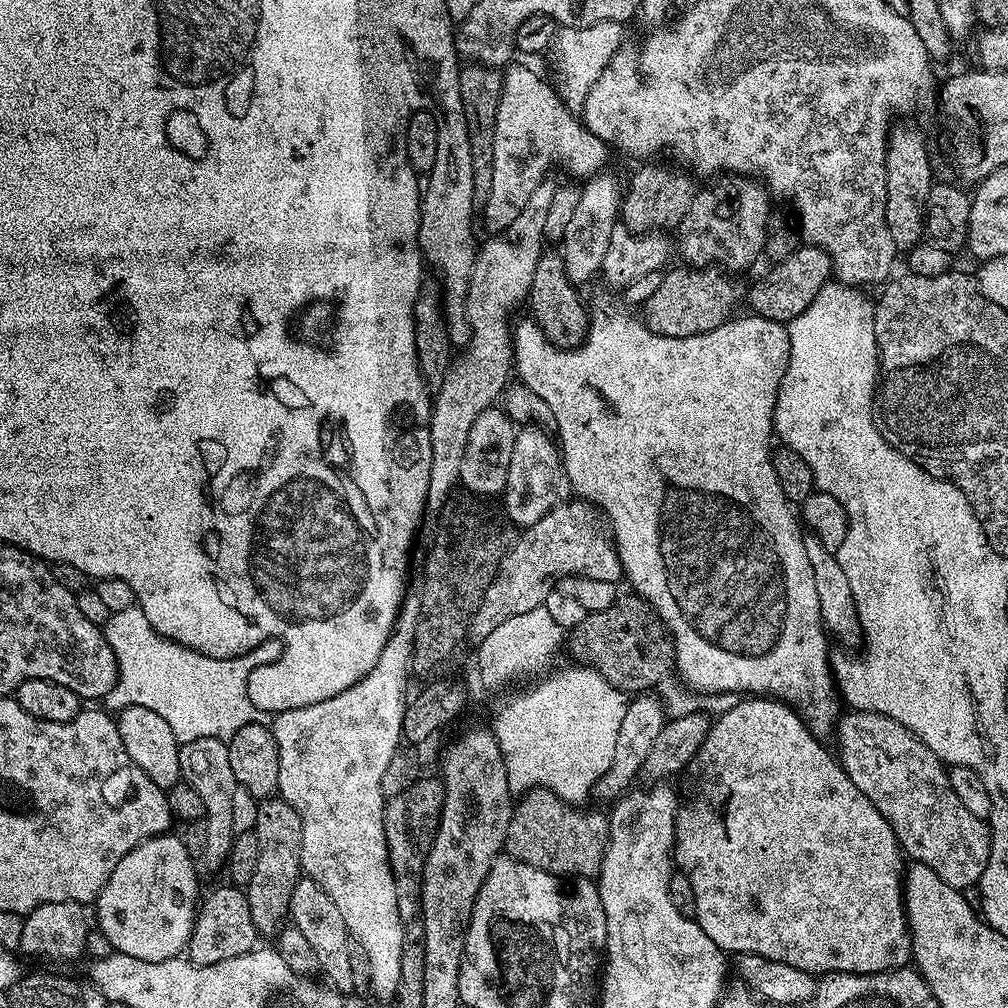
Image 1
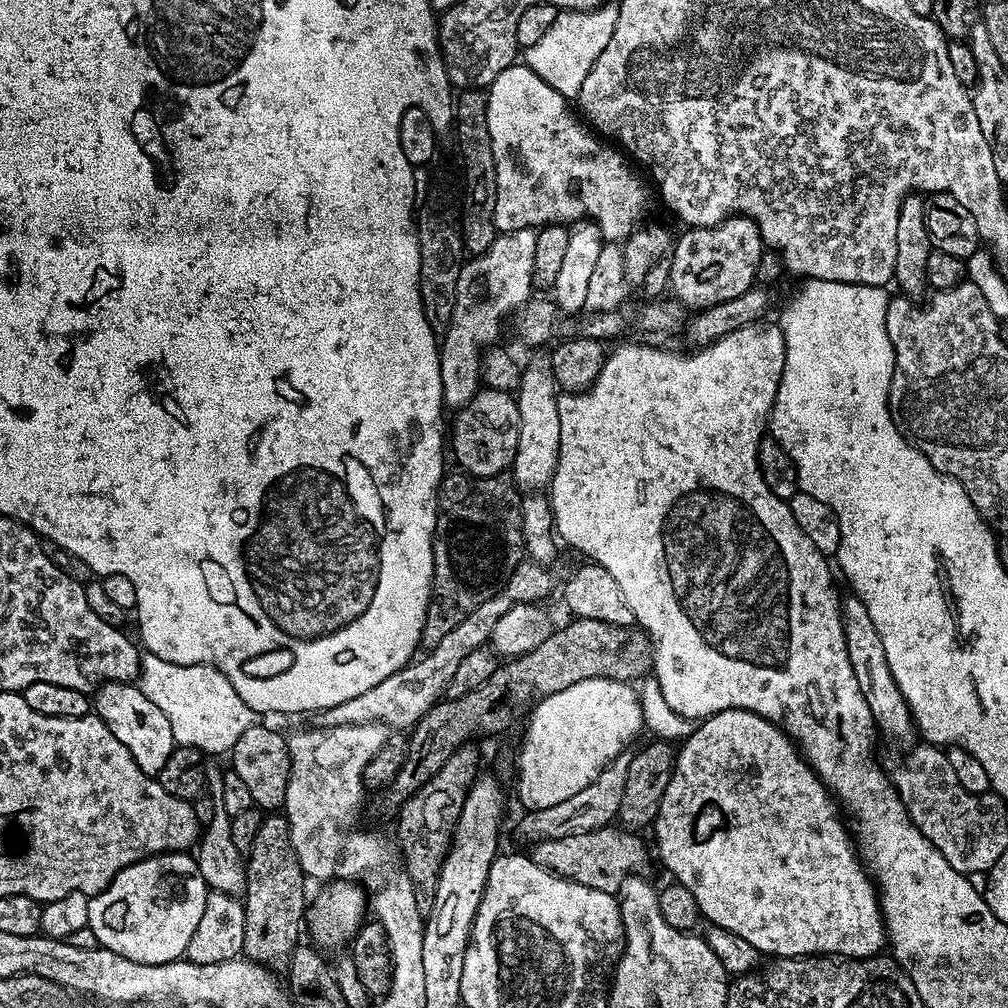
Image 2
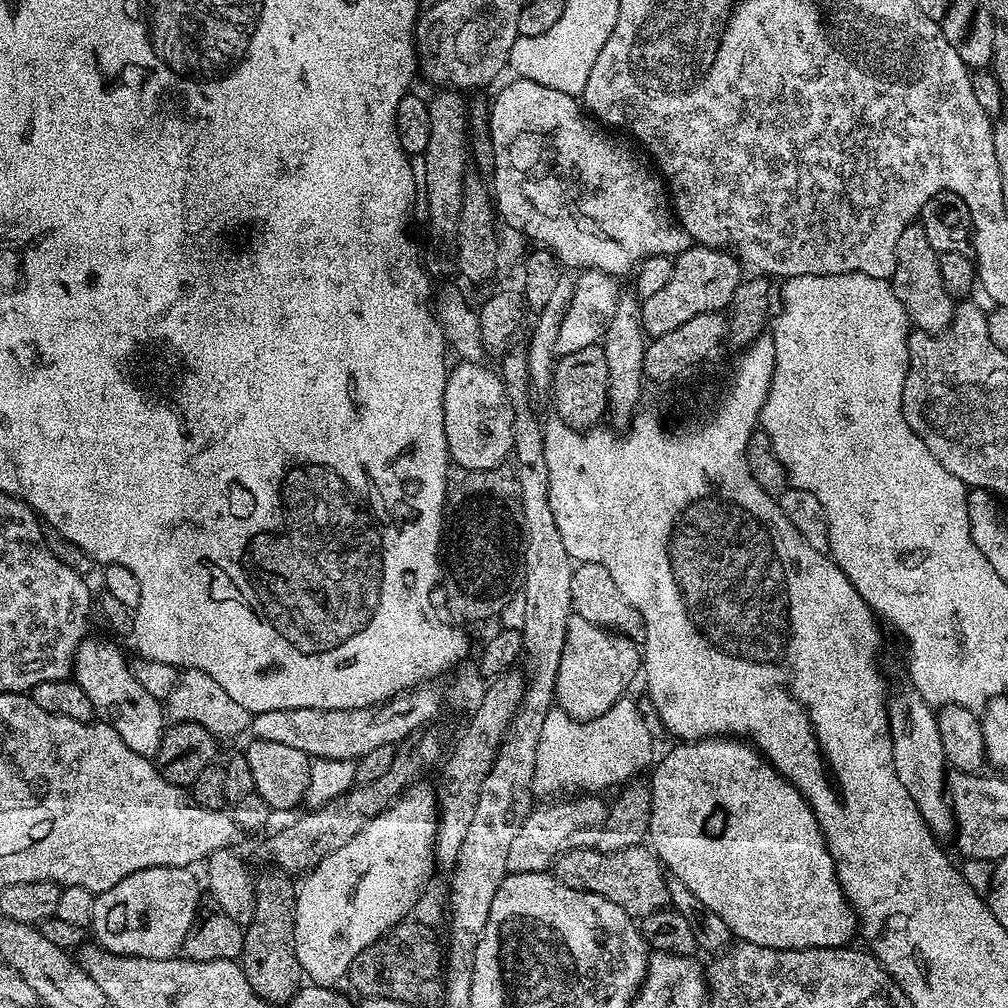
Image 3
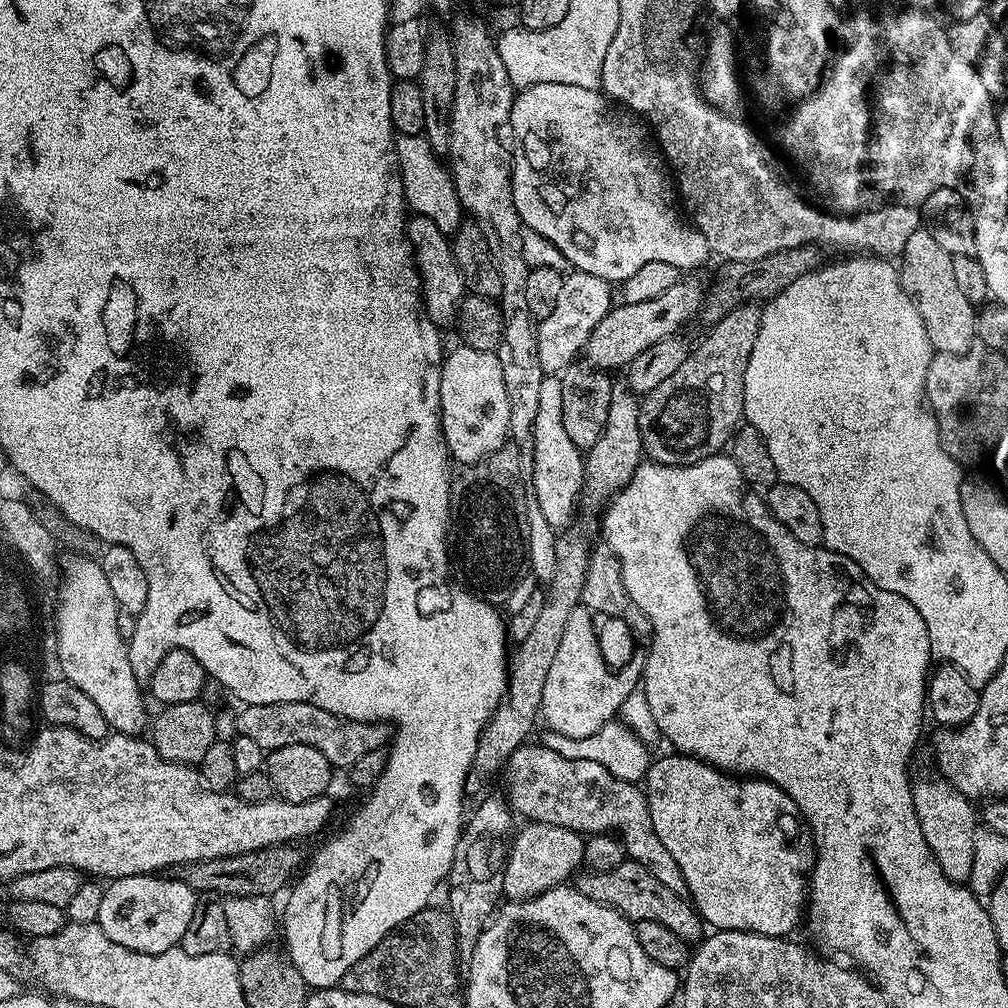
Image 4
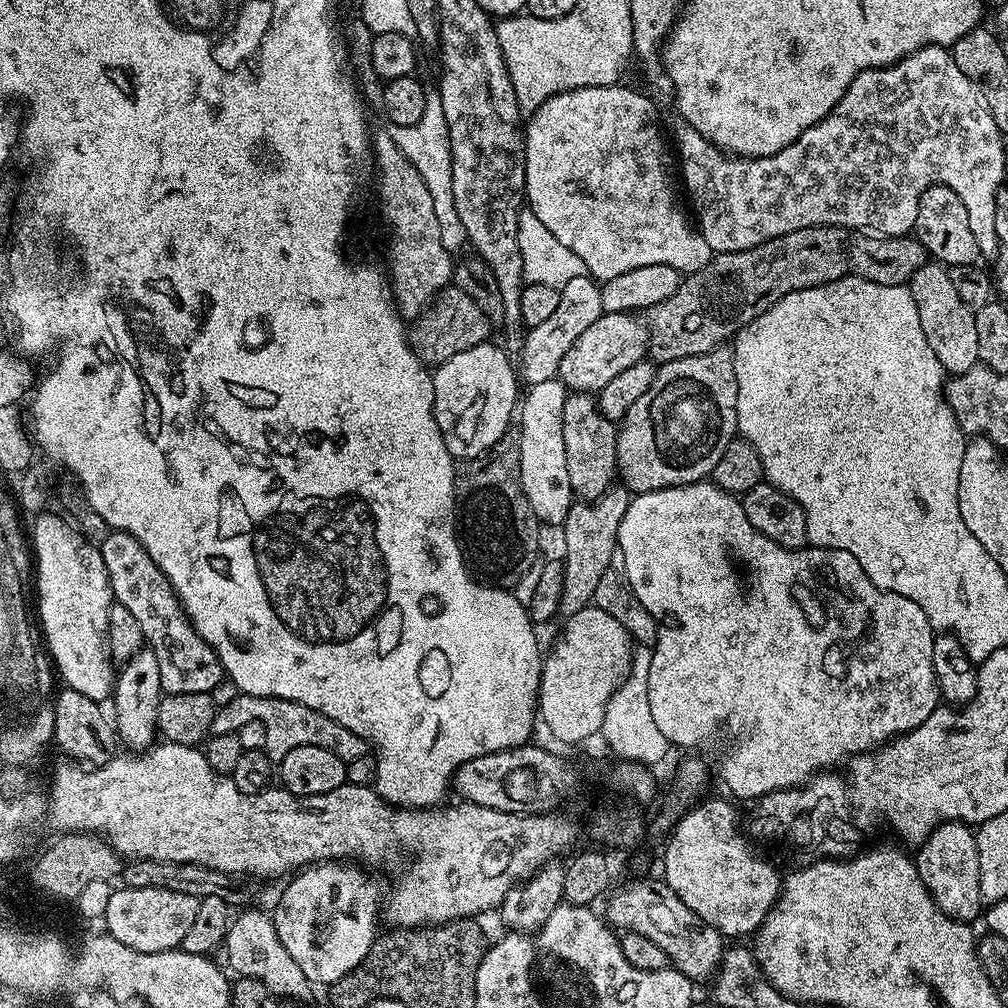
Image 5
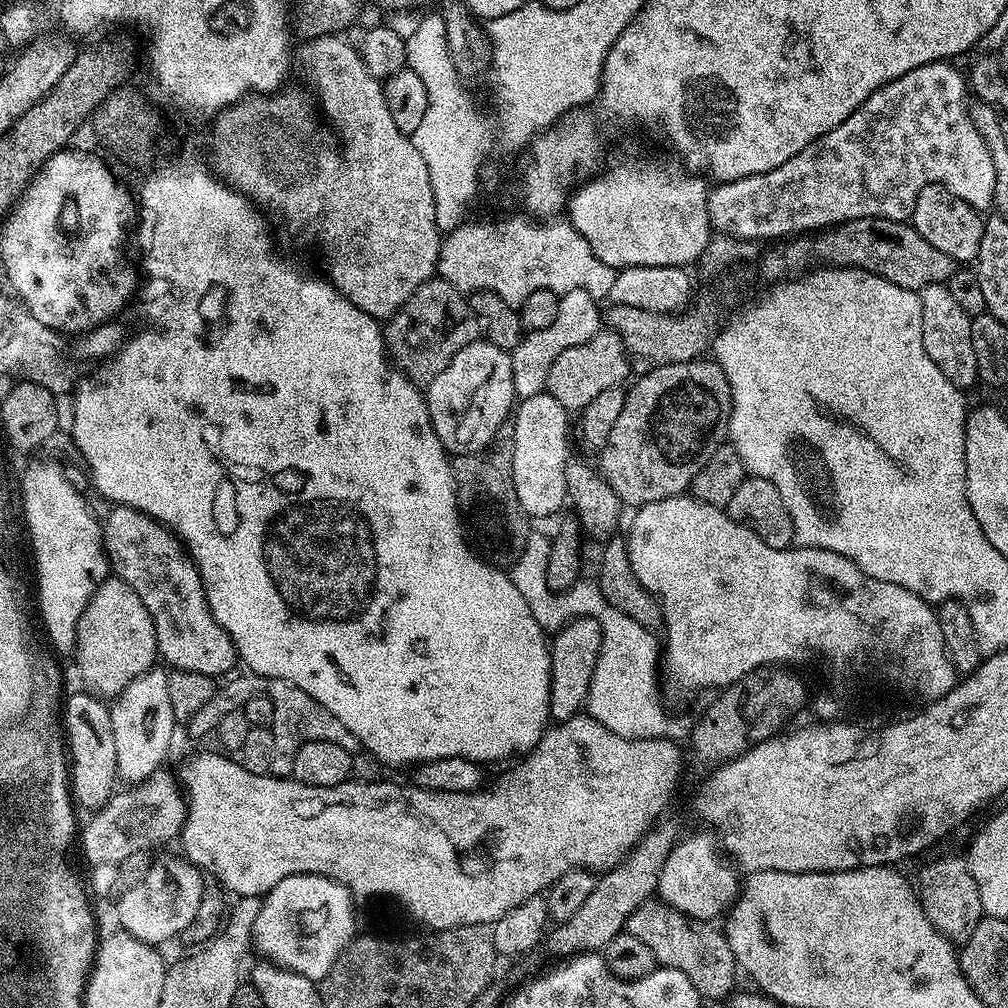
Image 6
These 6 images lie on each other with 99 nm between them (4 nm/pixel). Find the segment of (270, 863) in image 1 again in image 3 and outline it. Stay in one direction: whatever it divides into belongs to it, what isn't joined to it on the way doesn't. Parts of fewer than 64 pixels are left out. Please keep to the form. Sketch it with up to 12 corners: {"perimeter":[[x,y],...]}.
{"perimeter":[[268,870],[239,965],[269,1005],[302,987],[297,885]]}

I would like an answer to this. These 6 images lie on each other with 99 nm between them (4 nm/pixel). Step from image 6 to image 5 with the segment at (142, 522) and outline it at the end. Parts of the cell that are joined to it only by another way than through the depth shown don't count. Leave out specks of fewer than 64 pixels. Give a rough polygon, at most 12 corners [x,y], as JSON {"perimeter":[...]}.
{"perimeter":[[129,532],[98,547],[159,691],[215,693],[222,662]]}

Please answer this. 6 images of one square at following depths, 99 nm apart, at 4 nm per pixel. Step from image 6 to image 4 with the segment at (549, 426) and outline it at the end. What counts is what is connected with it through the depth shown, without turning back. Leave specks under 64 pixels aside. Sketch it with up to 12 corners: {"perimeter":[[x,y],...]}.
{"perimeter":[[561,427],[534,434],[530,492],[564,530],[582,496],[582,452]]}

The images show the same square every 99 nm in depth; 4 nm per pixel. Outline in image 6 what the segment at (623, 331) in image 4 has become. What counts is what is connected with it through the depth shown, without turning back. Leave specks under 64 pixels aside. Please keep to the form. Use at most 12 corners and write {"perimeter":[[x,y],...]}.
{"perimeter":[[601,330],[554,358],[547,391],[572,414],[621,387],[630,357]]}

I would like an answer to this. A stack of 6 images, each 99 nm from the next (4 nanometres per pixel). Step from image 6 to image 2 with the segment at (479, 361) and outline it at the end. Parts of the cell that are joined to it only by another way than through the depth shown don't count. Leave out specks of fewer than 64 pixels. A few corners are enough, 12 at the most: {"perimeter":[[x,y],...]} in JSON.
{"perimeter":[[485,387],[450,424],[469,476],[507,473],[518,450],[515,395]]}

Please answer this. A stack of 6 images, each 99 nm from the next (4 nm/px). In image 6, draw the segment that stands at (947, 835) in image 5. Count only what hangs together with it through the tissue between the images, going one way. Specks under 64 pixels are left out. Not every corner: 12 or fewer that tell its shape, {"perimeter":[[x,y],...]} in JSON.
{"perimeter":[[940,856],[920,872],[930,926],[956,946],[985,917],[967,859]]}

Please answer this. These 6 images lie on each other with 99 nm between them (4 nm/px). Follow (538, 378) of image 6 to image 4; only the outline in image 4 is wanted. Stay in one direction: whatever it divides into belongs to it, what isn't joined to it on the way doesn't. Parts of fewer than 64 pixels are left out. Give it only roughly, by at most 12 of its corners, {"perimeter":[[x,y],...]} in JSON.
{"perimeter":[[569,271],[536,329],[545,374],[583,353],[612,307],[611,283]]}

